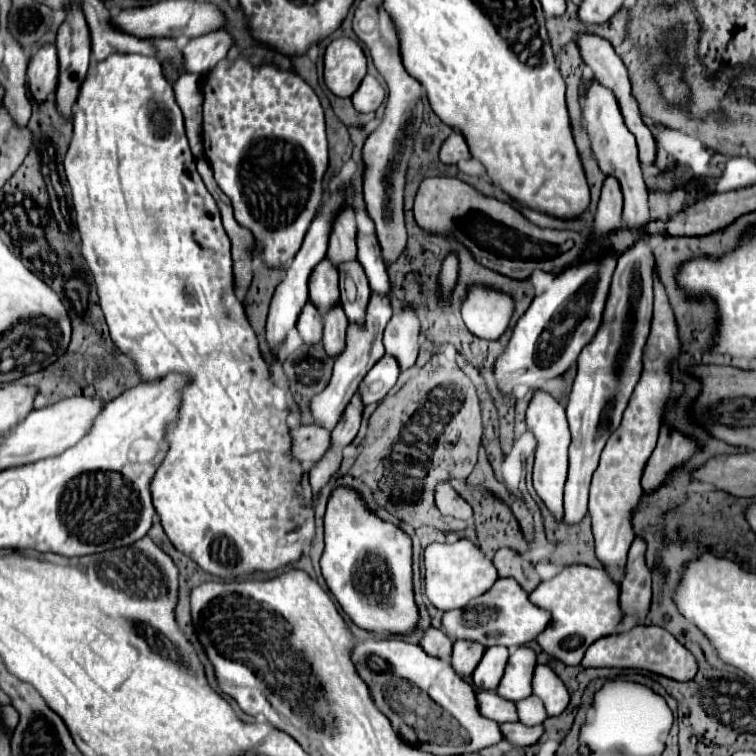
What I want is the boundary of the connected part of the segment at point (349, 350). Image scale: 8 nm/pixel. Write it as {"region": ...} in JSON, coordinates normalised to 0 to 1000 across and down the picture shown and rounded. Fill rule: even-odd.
{"region":[[[492,389],[489,405],[484,410],[484,437],[474,437],[474,431],[460,431],[458,463],[444,474],[442,489],[439,489],[439,500],[437,500],[434,511],[407,532],[410,548],[415,553],[418,563],[423,563],[429,569],[442,569],[444,566],[447,556],[452,553],[452,548],[458,542],[458,534],[471,521],[474,508],[487,495],[487,489],[508,471],[508,463],[505,463],[505,439],[508,439],[513,423],[516,423],[516,418],[519,418],[519,407],[516,407],[513,397],[500,394],[497,389]]]}

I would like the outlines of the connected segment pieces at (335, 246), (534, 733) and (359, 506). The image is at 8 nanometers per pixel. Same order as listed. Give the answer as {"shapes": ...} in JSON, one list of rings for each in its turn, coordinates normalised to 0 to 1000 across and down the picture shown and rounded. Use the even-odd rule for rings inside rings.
{"shapes":[[[[463,270],[458,272],[458,278],[452,278],[447,291],[442,291],[442,304],[437,307],[431,341],[442,352],[471,344],[471,291]]],[[[688,955],[677,958],[661,958],[661,968],[667,979],[672,979],[677,987],[704,987],[717,974],[717,960],[688,960]]],[[[444,646],[434,661],[431,683],[429,683],[429,709],[431,725],[423,738],[426,762],[431,767],[434,780],[442,786],[452,807],[463,815],[463,820],[497,839],[534,839],[542,836],[553,823],[553,807],[548,799],[545,783],[545,717],[542,712],[524,698],[521,693],[505,690],[497,680],[487,677],[479,659],[463,646]]]]}

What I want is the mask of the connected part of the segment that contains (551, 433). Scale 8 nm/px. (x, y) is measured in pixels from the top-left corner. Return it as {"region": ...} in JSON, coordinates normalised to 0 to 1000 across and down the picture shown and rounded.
{"region":[[[712,516],[696,542],[696,561],[709,579],[709,606],[706,606],[706,630],[704,630],[706,648],[712,659],[720,664],[720,669],[725,672],[725,677],[730,680],[730,685],[741,690],[746,683],[743,651],[746,651],[746,638],[751,624],[751,590],[754,590],[754,569],[751,569],[746,537],[735,532],[728,521]]]}

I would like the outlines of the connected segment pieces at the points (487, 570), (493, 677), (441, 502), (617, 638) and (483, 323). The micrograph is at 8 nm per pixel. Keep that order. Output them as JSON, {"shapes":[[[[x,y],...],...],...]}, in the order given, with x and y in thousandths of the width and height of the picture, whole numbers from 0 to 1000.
{"shapes":[[[[606,714],[601,720],[569,720],[561,725],[561,754],[563,754],[563,791],[579,807],[601,807],[619,799],[619,794],[640,786],[656,770],[659,759],[651,741],[640,738],[638,730],[622,714]]],[[[651,854],[640,862],[635,878],[630,881],[627,892],[624,892],[624,899],[627,899],[627,907],[635,910],[635,913],[648,913],[653,915],[664,892],[667,892],[667,881],[669,881],[669,873],[672,873],[672,857],[667,854]]],[[[595,640],[579,643],[579,648],[577,648],[577,667],[579,667],[585,680],[593,680],[598,685],[619,688],[619,690],[627,685],[624,672],[619,669],[619,664]]],[[[839,828],[825,839],[807,839],[788,847],[767,876],[770,884],[847,884],[889,899],[913,899],[921,892],[918,868],[878,831],[873,828]]],[[[622,378],[619,394],[611,399],[611,421],[616,434],[643,450],[656,450],[667,442],[677,410],[680,399],[672,389],[638,378]]]]}

